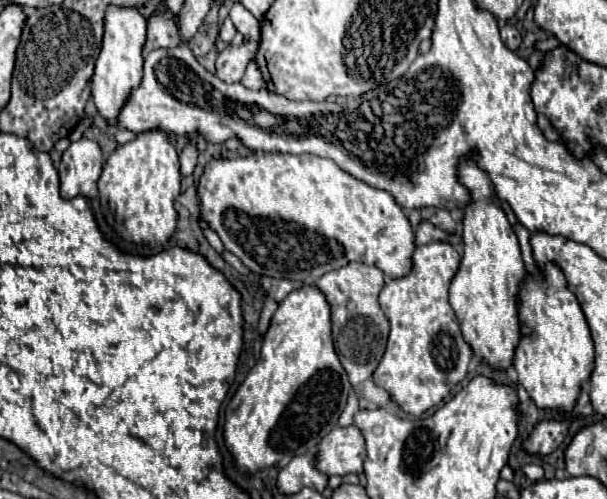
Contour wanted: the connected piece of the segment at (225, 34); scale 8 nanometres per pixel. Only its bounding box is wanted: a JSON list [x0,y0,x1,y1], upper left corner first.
[219,17,235,43]

